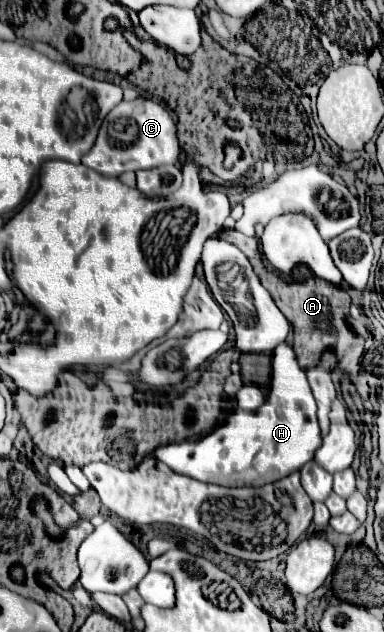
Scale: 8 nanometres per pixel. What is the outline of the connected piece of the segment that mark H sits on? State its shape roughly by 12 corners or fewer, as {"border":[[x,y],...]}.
{"border":[[287,342],[271,398],[201,440],[157,448],[177,474],[271,484],[313,460],[321,430]]}

